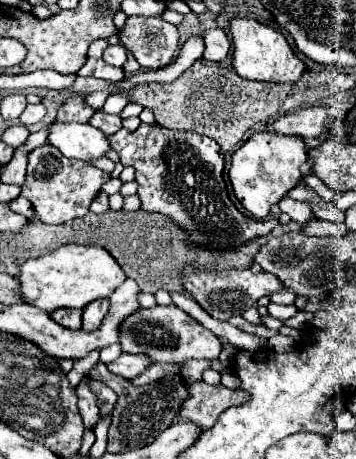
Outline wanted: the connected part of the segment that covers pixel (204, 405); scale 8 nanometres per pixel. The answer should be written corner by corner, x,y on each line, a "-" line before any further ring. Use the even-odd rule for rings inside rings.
194,383
192,395
180,407
180,421
194,423
200,431
210,429
220,415
228,407
244,405
250,397
242,389
228,389
224,385
208,385
208,383

